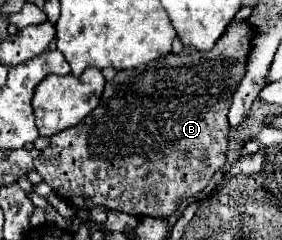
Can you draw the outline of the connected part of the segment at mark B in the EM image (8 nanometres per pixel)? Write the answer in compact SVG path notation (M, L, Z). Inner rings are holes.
M246 20L240 22L230 22L226 32L222 34L222 40L218 40L218 44L214 44L214 48L210 52L194 52L192 48L182 50L180 54L166 54L160 56L158 60L152 60L150 64L138 66L138 68L130 68L130 70L120 70L110 82L106 82L106 88L102 92L100 104L94 108L94 112L90 112L90 116L86 116L86 120L82 120L82 124L74 126L74 128L66 128L66 132L58 132L54 136L50 136L50 146L44 148L36 160L36 172L42 174L44 182L50 184L56 194L60 194L62 198L66 198L70 204L82 208L82 210L90 210L94 206L106 206L108 210L120 210L132 216L156 216L156 218L168 218L172 212L178 210L178 206L202 192L206 188L206 184L210 182L210 178L214 176L216 170L220 170L226 162L226 148L228 148L228 110L232 106L232 94L234 88L238 86L238 82L244 76L244 66L248 60L248 52L250 52L250 40L254 36L254 30L250 28L250 24L246 24Z

